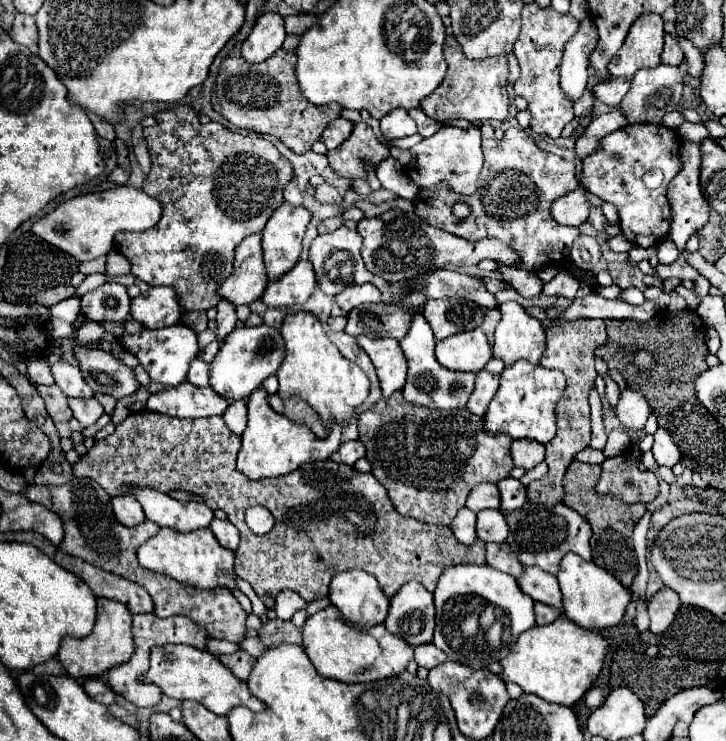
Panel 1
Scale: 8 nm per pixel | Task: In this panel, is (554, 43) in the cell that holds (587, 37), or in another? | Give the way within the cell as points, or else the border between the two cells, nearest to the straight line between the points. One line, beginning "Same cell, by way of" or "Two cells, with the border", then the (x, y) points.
Two cells, with the border (574, 103), (565, 97), (560, 88), (560, 68), (565, 45), (578, 33), (580, 22)

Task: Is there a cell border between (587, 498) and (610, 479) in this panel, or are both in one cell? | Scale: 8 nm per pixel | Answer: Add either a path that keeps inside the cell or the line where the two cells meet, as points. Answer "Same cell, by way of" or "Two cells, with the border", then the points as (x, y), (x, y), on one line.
Two cells, with the border (601, 466), (601, 476), (595, 487), (595, 491), (598, 494), (619, 498), (623, 503), (627, 503), (627, 505), (634, 505), (635, 503), (647, 505)

